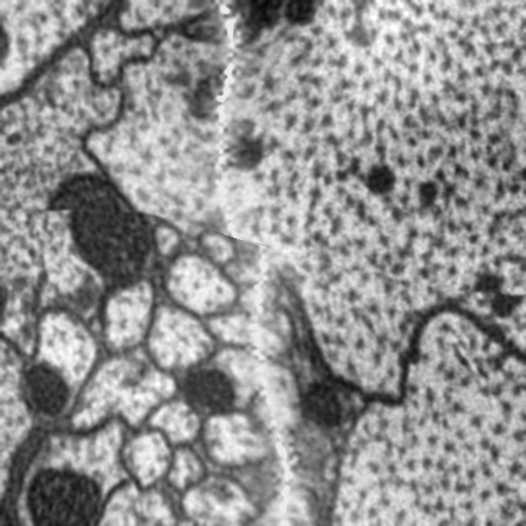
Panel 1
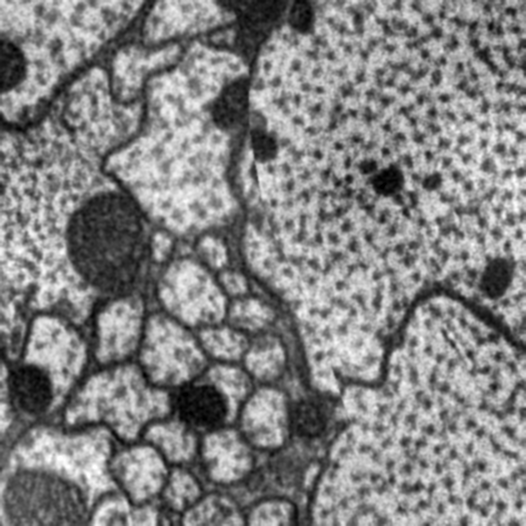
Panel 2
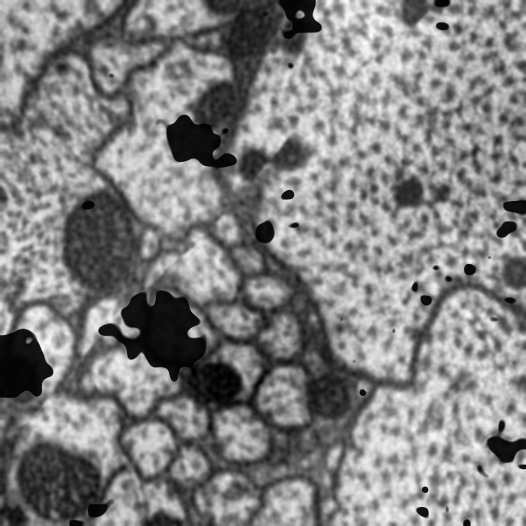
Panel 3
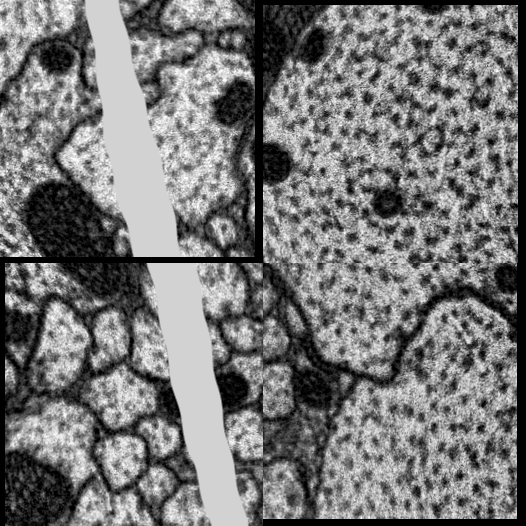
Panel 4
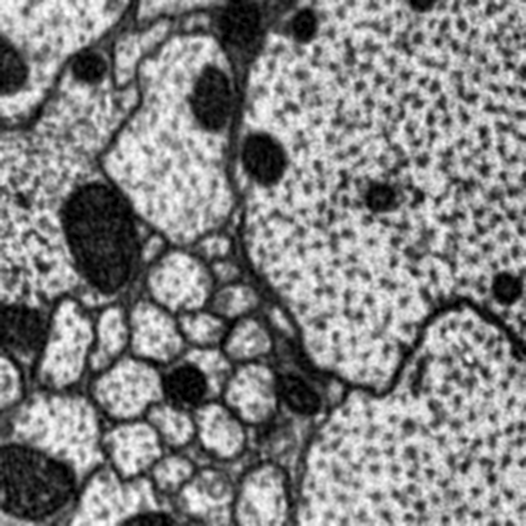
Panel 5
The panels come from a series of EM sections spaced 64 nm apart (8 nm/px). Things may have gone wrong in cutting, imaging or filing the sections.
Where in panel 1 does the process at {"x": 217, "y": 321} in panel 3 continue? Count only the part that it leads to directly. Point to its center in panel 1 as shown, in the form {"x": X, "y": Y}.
{"x": 235, "y": 329}

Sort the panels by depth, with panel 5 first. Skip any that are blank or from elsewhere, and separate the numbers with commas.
5, 4, 3, 2, 1

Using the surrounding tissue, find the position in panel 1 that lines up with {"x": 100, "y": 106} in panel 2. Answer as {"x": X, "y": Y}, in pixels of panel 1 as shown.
{"x": 80, "y": 86}

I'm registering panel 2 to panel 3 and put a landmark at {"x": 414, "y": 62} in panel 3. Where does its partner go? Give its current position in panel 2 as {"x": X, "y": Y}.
{"x": 399, "y": 52}

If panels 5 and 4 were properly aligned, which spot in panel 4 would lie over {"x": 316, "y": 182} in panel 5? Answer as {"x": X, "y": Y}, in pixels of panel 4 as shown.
{"x": 323, "y": 185}

